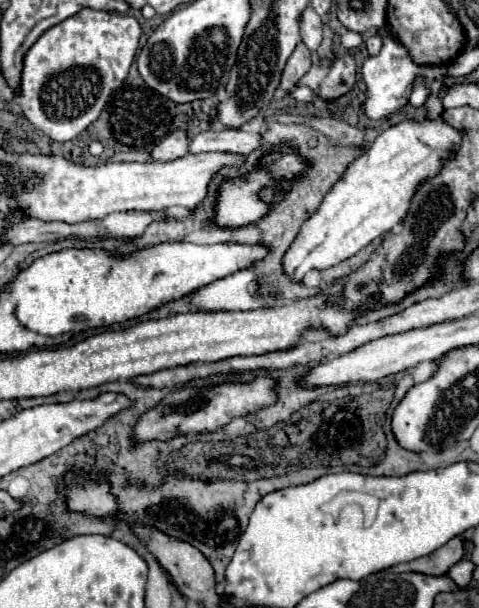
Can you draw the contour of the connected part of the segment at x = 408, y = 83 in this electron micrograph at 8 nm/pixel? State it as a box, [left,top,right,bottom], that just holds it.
[363,25,447,119]

